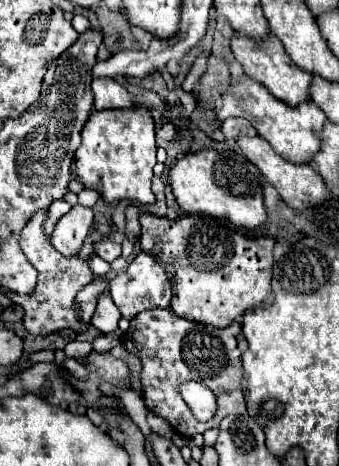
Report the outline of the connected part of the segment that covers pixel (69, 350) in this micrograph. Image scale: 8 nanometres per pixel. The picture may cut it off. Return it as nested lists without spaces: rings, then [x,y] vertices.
[[[73,340],[68,342],[64,348],[64,353],[67,357],[81,358],[81,355],[89,355],[93,351],[93,345],[89,341]]]

